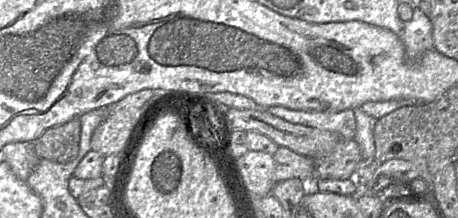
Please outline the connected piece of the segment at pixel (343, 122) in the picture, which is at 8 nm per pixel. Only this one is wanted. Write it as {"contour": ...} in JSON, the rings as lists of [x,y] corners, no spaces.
{"contour":[[[271,106],[267,110],[273,115],[284,119],[293,124],[300,124],[326,130],[338,134],[342,139],[354,139],[356,134],[357,122],[354,109],[346,109],[339,112],[324,112],[324,111],[310,111],[310,110],[294,110],[283,106]]]}

